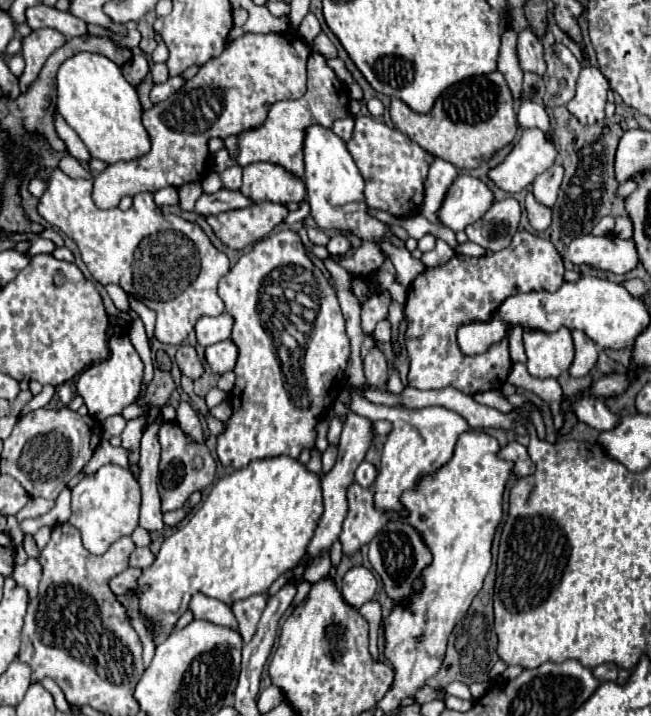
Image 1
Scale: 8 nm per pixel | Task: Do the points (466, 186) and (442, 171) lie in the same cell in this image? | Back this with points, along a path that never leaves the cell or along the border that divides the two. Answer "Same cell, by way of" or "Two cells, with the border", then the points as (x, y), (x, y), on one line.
Two cells, with the border (438, 224), (437, 211), (440, 210), (441, 203), (444, 203), (449, 187), (452, 186), (453, 181), (455, 181), (460, 173)

